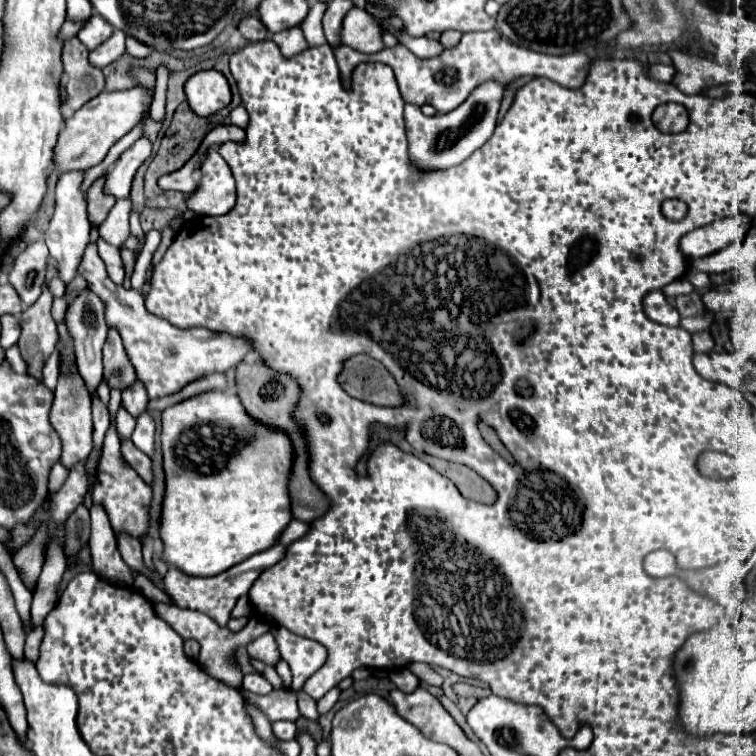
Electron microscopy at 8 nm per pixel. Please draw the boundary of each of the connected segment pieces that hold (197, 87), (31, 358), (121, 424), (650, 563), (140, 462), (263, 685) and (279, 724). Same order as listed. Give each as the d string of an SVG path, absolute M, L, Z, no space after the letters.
M199 71L185 83L185 95L191 109L201 115L213 115L231 103L231 89L223 73Z
M47 285L43 287L37 303L27 307L21 313L21 339L19 351L23 361L27 363L27 375L43 381L43 365L49 355L57 349L57 325L51 317L51 293Z
M119 409L119 413L117 413L117 435L119 435L119 439L121 441L131 439L133 429L135 429L135 419L125 409Z
M655 551L645 557L645 571L651 577L665 577L677 573L675 557L669 551Z
M125 441L121 443L121 451L123 451L123 457L125 461L139 473L139 477L151 485L153 481L153 467L151 467L151 459L147 455L143 455L131 441Z
M249 673L243 677L243 689L251 691L255 695L267 695L271 693L271 683L261 673Z
M275 721L273 731L279 739L293 739L295 737L295 723L291 721Z

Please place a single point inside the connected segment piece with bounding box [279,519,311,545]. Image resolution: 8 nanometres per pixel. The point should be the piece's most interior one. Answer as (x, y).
(296, 529)

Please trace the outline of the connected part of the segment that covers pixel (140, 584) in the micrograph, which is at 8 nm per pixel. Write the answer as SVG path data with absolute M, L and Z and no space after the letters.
M138 572L135 576L134 587L153 603L163 602L170 604L171 602L170 597L155 587L155 585L142 573Z

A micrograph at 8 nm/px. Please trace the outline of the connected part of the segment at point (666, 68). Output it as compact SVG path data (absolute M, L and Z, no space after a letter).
M651 65L651 77L657 81L671 81L675 77L675 67L673 65Z

